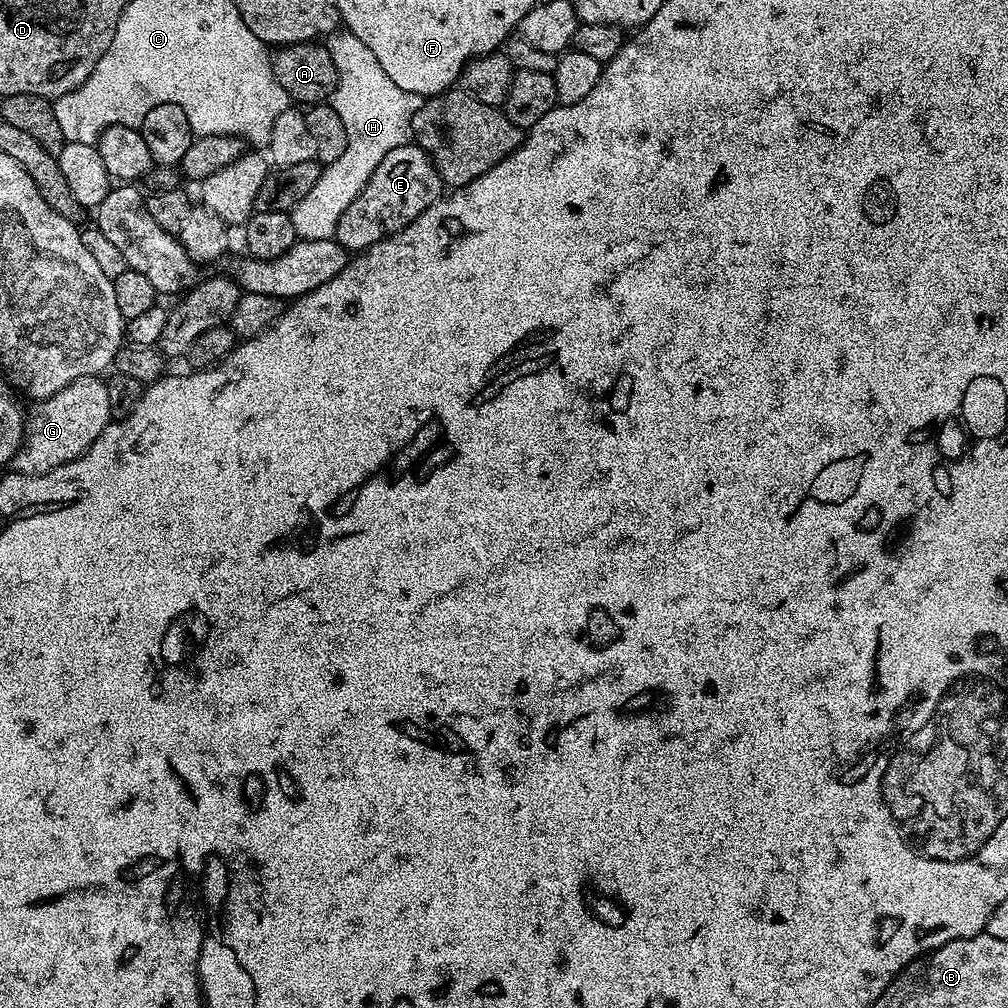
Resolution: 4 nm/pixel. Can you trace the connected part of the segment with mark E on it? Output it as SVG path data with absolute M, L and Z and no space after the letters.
M409 142L390 150L382 162L378 162L378 170L370 174L362 194L346 206L346 214L338 218L335 239L347 248L349 253L359 254L365 248L374 246L380 240L402 231L422 210L430 207L440 199L446 185L440 179L438 170L429 156L415 142Z

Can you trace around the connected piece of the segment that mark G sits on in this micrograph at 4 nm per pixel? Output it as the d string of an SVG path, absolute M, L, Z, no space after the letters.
M87 376L70 382L58 394L37 400L24 417L24 442L11 462L15 471L27 476L41 476L82 455L106 430L113 419L107 383L100 376Z

